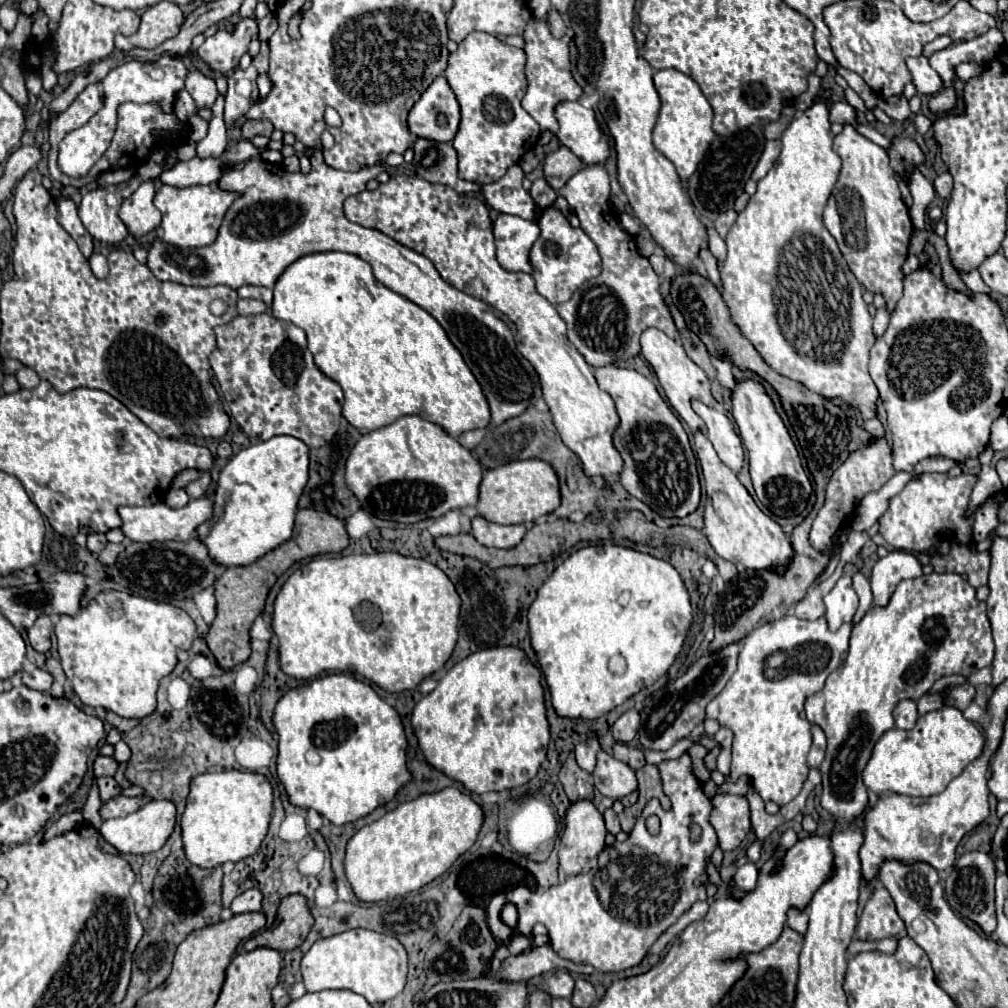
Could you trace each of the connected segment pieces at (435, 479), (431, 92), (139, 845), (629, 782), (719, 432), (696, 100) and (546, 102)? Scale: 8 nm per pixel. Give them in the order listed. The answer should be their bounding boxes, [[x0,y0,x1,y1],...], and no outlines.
[[344,416,484,524],[408,76,460,142],[98,800,176,856],[592,750,638,800],[692,400,744,472],[654,70,714,186],[522,16,582,130]]

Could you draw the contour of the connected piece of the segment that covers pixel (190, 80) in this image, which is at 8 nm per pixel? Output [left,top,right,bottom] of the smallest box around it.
[186,70,218,108]

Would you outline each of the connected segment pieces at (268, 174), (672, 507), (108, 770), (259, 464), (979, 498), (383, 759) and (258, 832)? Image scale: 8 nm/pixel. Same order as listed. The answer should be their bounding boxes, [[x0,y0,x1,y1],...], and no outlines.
[[148,150,542,428],[594,364,700,518],[92,756,118,788],[198,436,310,568],[972,448,1002,506],[272,674,412,826],[180,770,272,868]]

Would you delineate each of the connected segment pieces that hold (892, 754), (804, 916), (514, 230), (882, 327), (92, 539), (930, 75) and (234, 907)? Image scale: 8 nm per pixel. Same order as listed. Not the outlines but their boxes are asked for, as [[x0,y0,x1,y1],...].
[[862,706,986,798],[786,908,808,932],[494,214,540,274],[874,306,890,336],[86,534,108,554],[906,56,940,94],[230,888,262,914]]

